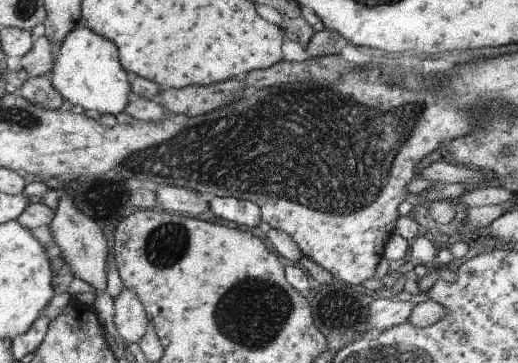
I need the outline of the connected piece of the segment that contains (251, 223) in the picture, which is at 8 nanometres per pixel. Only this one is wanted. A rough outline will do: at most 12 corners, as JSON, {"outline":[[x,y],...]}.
{"outline":[[208,197],[218,219],[258,227],[260,209],[252,201]]}

